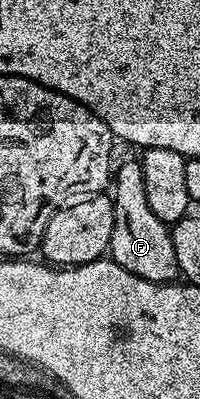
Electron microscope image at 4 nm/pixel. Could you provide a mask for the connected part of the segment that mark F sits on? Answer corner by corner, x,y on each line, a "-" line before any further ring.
133,158
133,160
125,160
120,164
121,161
115,168
117,196
112,197
115,226
111,230
108,255
116,264
123,266
123,270
127,270
147,282
174,283
181,276
181,271
175,258
173,234
170,225
155,218
155,214
151,214
151,206
147,206
141,161

